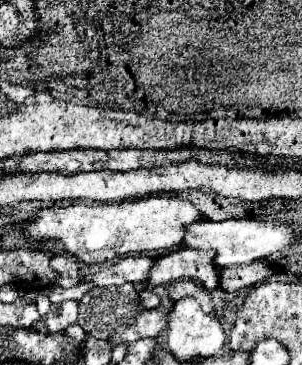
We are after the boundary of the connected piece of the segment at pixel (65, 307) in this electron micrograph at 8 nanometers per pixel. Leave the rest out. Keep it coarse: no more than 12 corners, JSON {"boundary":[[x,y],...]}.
{"boundary":[[67,300],[45,316],[49,332],[77,322],[77,302]]}

